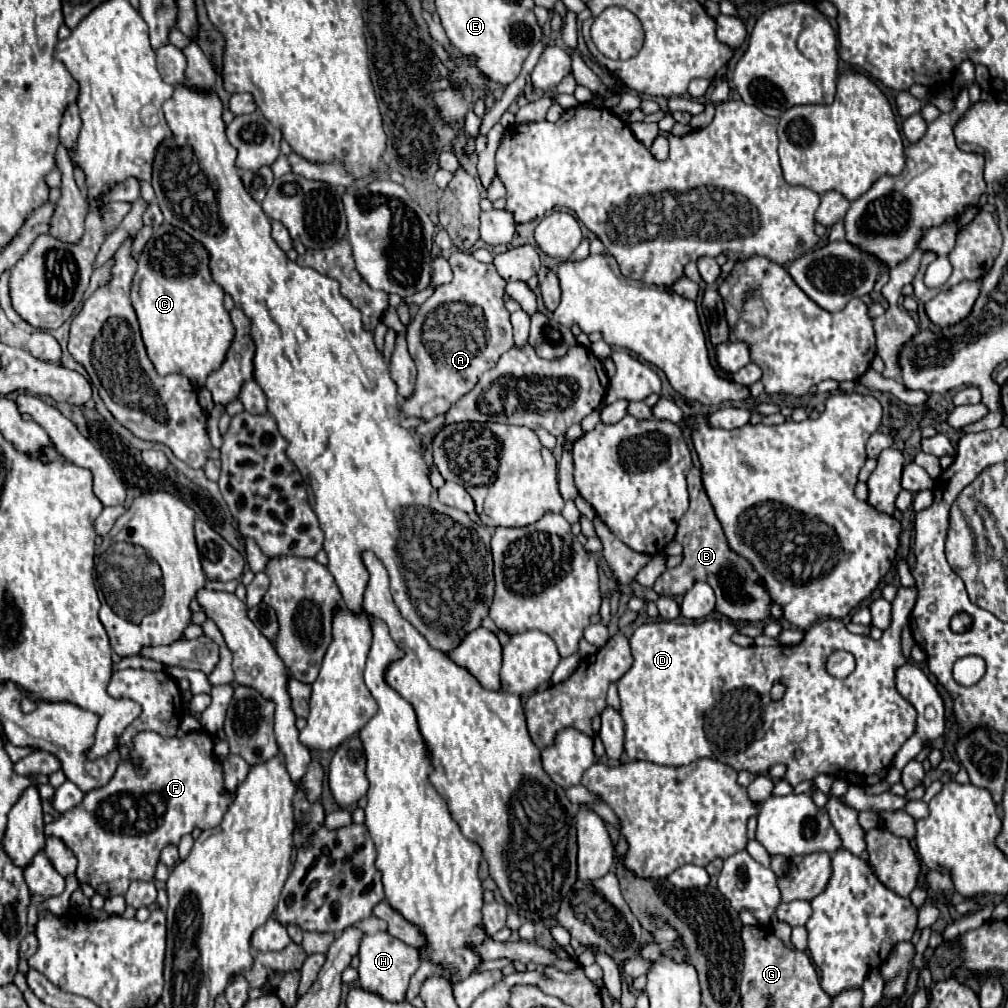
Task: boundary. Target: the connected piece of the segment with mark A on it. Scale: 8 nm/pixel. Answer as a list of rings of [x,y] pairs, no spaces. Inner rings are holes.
[[[455,251],[449,257],[453,269],[453,281],[437,287],[433,297],[429,297],[419,309],[417,315],[407,325],[407,349],[417,365],[417,393],[403,403],[405,417],[423,417],[433,419],[435,415],[447,413],[449,407],[465,397],[479,381],[479,377],[493,369],[499,357],[513,347],[513,329],[509,321],[509,311],[503,305],[505,279],[495,271],[493,263],[481,263],[471,253]]]

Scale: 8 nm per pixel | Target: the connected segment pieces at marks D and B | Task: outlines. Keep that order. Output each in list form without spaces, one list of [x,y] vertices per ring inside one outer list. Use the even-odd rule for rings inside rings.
[[[901,585],[897,589],[897,597],[891,603],[891,625],[877,641],[849,633],[839,619],[825,619],[813,625],[799,645],[777,647],[735,645],[731,637],[736,626],[727,619],[705,619],[701,623],[657,621],[637,627],[629,639],[635,661],[617,683],[621,717],[625,721],[625,753],[633,761],[645,759],[667,767],[689,765],[699,757],[711,757],[737,771],[747,769],[753,775],[767,775],[771,765],[783,763],[787,767],[785,780],[791,785],[811,781],[821,773],[835,775],[859,787],[883,781],[895,753],[915,733],[917,711],[893,685],[893,669],[905,661],[901,653],[901,631],[907,625],[915,601],[915,585]],[[837,650],[847,650],[857,661],[857,669],[843,681],[825,671],[827,657]],[[777,679],[785,681],[787,691],[781,701],[771,701],[769,691]]]
[[[693,467],[689,471],[687,483],[689,483],[691,505],[689,505],[685,517],[679,521],[677,537],[675,537],[675,541],[679,541],[683,545],[683,563],[675,569],[667,569],[665,573],[661,573],[657,577],[653,589],[659,595],[679,597],[679,595],[685,595],[693,587],[695,581],[705,581],[715,589],[717,611],[721,615],[725,615],[727,619],[731,619],[735,623],[759,623],[759,621],[767,619],[769,607],[771,607],[771,597],[769,597],[769,593],[765,593],[765,587],[761,585],[761,579],[757,577],[757,573],[753,573],[753,567],[749,565],[749,561],[745,561],[743,557],[739,557],[737,553],[733,553],[729,549],[723,529],[721,529],[721,523],[719,523],[717,515],[713,513],[711,501],[703,489],[701,471],[697,467]]]

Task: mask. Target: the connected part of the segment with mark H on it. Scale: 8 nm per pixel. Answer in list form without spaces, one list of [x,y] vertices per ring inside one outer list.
[[[379,931],[375,935],[367,935],[361,939],[359,959],[361,959],[361,963],[359,963],[357,971],[359,971],[361,989],[377,993],[385,1001],[391,1001],[391,1003],[405,1001],[409,979],[419,969],[419,963],[421,963],[417,949],[413,949],[411,945],[405,945],[403,941],[397,941],[387,931]]]

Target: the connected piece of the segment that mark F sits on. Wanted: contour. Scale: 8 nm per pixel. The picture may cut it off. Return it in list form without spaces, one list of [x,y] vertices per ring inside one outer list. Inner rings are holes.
[[[193,731],[181,739],[167,739],[157,733],[139,733],[137,741],[133,741],[131,761],[119,763],[117,773],[105,787],[85,793],[81,805],[61,813],[55,821],[45,825],[45,835],[63,839],[63,843],[79,857],[79,883],[91,885],[105,899],[121,895],[127,891],[131,881],[153,879],[163,847],[179,845],[181,837],[193,833],[193,829],[205,831],[219,827],[227,807],[235,799],[235,793],[225,789],[223,765],[215,759],[213,745],[215,737],[209,731]],[[135,759],[143,759],[143,777],[133,769]]]

